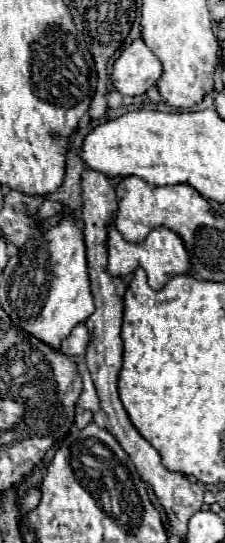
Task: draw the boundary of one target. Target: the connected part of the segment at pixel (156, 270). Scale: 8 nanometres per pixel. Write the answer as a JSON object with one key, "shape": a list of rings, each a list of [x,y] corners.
{"shape":[[[109,224],[107,226],[107,272],[123,278],[127,274],[133,274],[135,268],[143,268],[147,272],[149,286],[155,288],[155,290],[159,290],[173,276],[189,272],[189,252],[185,250],[183,240],[175,232],[171,232],[169,228],[165,228],[165,226],[155,228],[143,242],[131,244],[131,242],[123,240],[123,236],[115,230],[113,224]]]}

